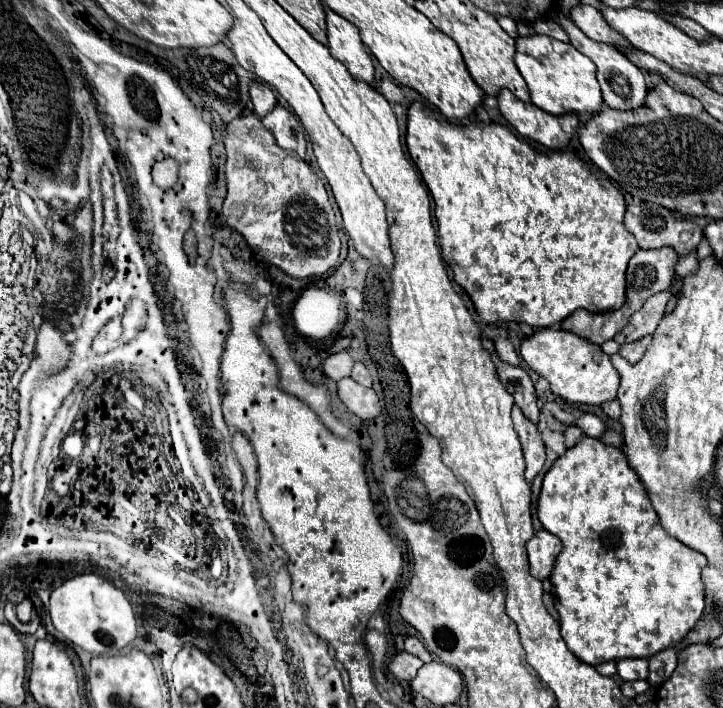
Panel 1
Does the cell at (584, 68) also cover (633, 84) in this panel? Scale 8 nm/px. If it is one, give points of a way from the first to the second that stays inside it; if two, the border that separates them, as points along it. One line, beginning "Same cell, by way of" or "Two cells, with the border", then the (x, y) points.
Two cells, with the border (568, 43), (571, 43), (581, 54), (584, 54), (595, 63), (597, 67), (597, 80), (601, 87), (605, 106)

